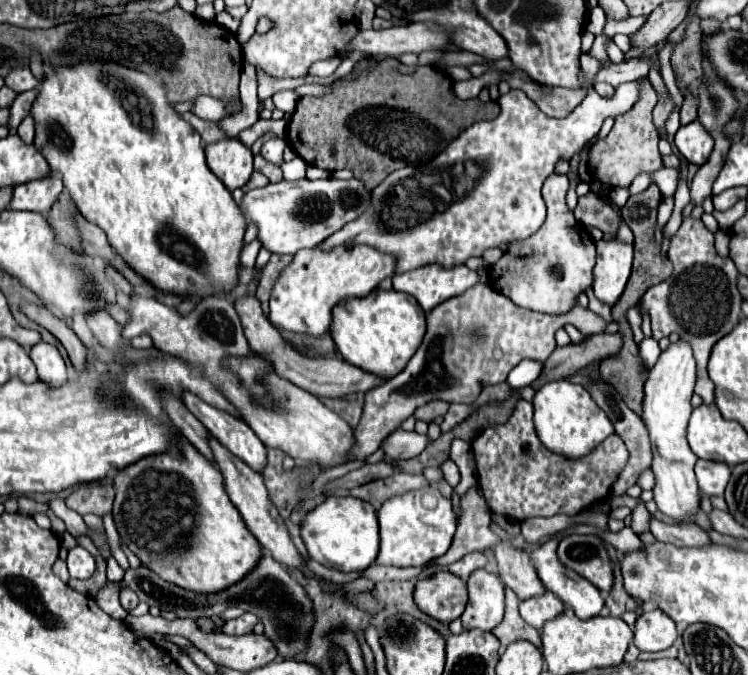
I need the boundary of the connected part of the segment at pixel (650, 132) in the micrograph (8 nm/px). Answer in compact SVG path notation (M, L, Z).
M640 79L642 83L642 97L640 101L622 117L614 121L612 131L606 139L592 145L588 155L588 167L590 177L600 179L602 183L610 187L628 187L636 175L640 173L652 173L658 167L662 167L662 159L658 153L658 129L652 123L652 109L656 105L656 93L648 79Z

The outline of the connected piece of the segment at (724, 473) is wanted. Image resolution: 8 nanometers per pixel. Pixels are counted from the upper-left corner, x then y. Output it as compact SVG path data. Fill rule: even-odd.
M698 459L698 463L696 463L698 485L700 485L702 493L706 493L708 497L724 495L724 489L728 485L730 473L732 473L732 469L726 463L704 461L704 459Z

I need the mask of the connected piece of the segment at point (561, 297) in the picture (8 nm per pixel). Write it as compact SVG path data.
M552 173L544 181L542 197L548 207L548 217L544 225L530 239L514 241L504 257L488 269L492 289L512 299L518 307L548 315L564 315L576 305L578 295L594 283L594 239L584 225L576 223L574 215L566 207L568 187L568 175Z

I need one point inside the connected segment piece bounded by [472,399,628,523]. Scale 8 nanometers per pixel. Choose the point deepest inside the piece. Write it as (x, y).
(520, 478)

